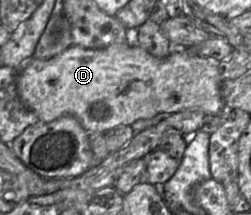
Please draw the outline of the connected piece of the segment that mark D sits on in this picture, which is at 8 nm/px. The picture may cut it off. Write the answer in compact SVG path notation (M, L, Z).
M135 29L127 30L127 36L128 38L130 37L132 42L129 41L128 43L112 44L106 48L101 49L89 49L79 46L71 46L64 52L50 60L38 60L33 58L29 59L21 68L18 69L19 73L17 77L17 91L20 99L27 108L32 110L38 116L41 122L49 123L60 118L61 116L71 115L79 120L83 128L90 135L94 133L106 133L118 126L131 126L137 120L150 119L158 114L174 114L185 110L199 109L211 118L220 115L226 111L223 100L221 98L222 81L219 74L220 62L213 58L190 56L187 55L184 50L175 50L174 48L170 55L168 55L167 57L158 58L149 54L138 45L137 32Z

